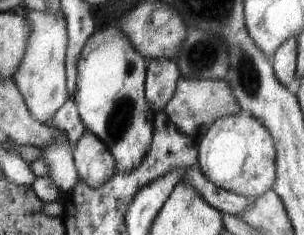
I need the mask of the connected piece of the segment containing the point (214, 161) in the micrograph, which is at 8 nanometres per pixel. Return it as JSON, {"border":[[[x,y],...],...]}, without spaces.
{"border":[[[252,114],[222,116],[197,143],[197,164],[216,187],[249,198],[273,189],[277,181],[277,148],[269,129]]]}

